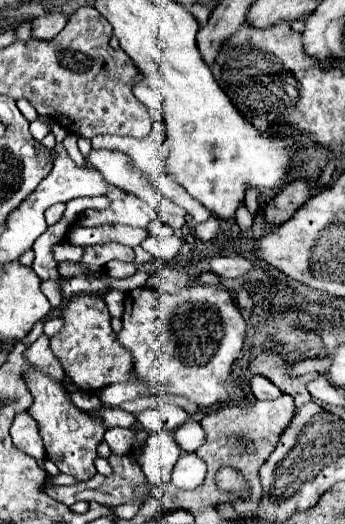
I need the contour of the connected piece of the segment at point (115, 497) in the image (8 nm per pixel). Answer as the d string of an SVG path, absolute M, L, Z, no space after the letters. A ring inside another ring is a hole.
M110 454L108 458L108 464L112 466L112 474L110 476L102 476L102 474L96 474L96 476L92 476L90 480L86 480L86 482L78 482L78 484L74 484L74 486L42 486L42 492L44 494L48 494L48 496L52 496L56 502L62 502L62 504L66 504L66 506L72 506L74 502L78 502L78 500L84 500L84 502L100 502L100 504L108 504L108 506L120 506L120 504L124 504L124 502L128 502L128 500L132 500L132 496L134 496L134 488L138 486L138 484L142 484L142 482L146 482L146 476L144 476L144 472L138 468L138 464L134 464L128 456L120 456L120 454Z

